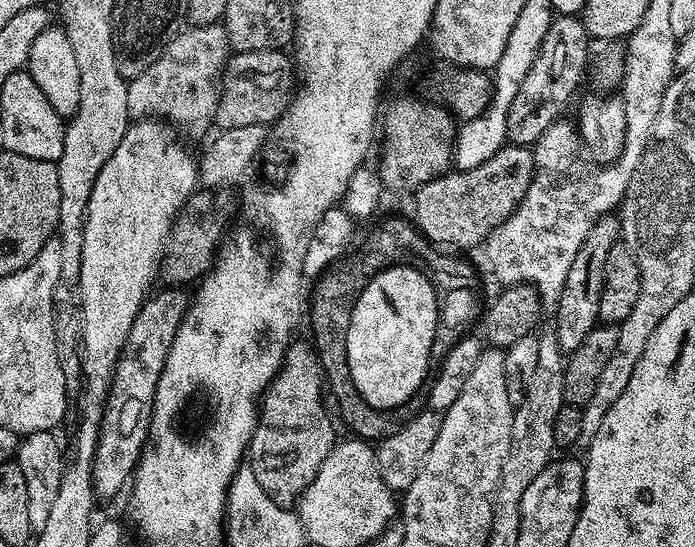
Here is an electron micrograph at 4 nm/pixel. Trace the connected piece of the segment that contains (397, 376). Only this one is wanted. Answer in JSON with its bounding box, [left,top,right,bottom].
[342,266,440,410]

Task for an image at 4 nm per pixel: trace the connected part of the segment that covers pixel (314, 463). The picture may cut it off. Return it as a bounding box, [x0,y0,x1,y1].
[246,343,338,506]

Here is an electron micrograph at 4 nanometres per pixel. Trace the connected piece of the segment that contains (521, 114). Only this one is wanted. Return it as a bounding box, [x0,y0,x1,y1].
[506,15,590,145]

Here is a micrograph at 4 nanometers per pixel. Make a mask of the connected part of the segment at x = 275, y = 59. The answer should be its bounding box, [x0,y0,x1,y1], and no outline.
[214,48,294,130]

